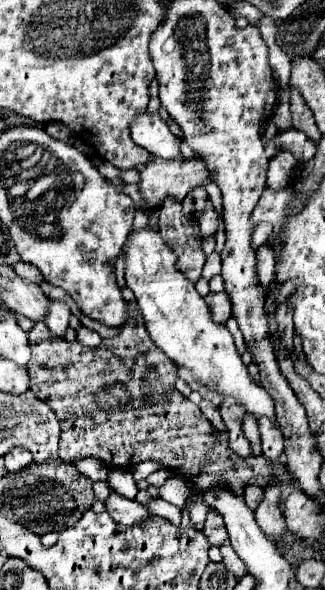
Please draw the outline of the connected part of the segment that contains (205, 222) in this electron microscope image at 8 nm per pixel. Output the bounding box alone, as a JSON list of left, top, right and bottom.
[196,202,220,238]

